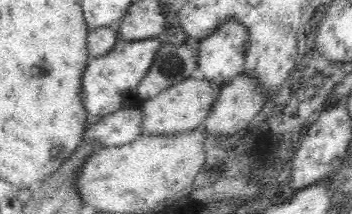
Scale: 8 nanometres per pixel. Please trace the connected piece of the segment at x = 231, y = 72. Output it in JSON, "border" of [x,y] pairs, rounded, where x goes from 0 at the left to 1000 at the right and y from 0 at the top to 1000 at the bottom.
{"border":[[[676,89],[631,107],[605,154],[565,192],[557,355],[594,393],[634,407],[659,383],[693,332],[693,290],[705,210],[707,150],[688,126]]]}

